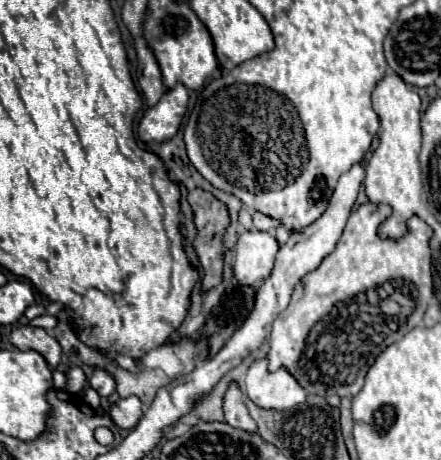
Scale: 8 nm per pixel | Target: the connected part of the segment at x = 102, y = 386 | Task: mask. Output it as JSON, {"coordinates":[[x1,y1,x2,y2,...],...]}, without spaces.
{"coordinates":[[95,370,91,380,89,380,89,386,95,388,101,398,107,398,107,396,111,396,115,392,115,382,109,376,109,372,105,372,105,370]]}

